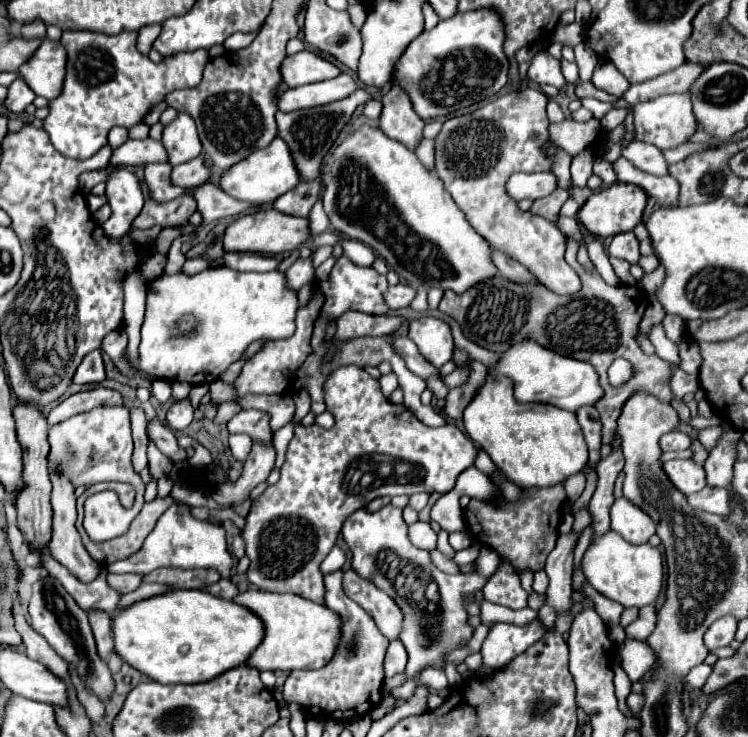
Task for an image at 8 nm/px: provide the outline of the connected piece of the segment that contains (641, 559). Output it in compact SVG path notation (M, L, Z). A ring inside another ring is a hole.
M613 530L607 532L603 538L597 538L585 552L583 572L587 582L601 592L603 596L619 602L623 608L645 608L655 604L657 596L663 588L663 556L657 548L649 544L629 544Z

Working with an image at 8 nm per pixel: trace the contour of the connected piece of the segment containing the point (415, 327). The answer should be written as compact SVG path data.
M421 316L409 324L409 338L417 344L419 352L437 368L441 368L445 362L453 358L453 336L451 326L445 320L439 320L435 316Z

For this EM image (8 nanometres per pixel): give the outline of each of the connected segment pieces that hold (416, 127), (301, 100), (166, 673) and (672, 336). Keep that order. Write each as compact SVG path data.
M393 86L383 96L381 102L383 102L383 112L377 128L389 138L405 144L409 150L415 150L423 140L425 122L417 118L415 110L411 110L407 94L403 94L403 90L397 90L397 86Z
M339 74L333 80L313 82L313 84L305 84L305 86L285 90L277 98L277 108L281 112L313 108L313 106L319 106L319 104L329 104L329 102L335 102L335 100L341 100L357 88L359 88L359 84L357 84L355 78L351 78L349 74Z
M169 590L135 602L111 618L113 652L161 684L195 684L231 670L263 640L261 620L247 608L205 590Z
M666 314L662 324L667 338L672 342L678 344L683 339L685 321L681 317Z

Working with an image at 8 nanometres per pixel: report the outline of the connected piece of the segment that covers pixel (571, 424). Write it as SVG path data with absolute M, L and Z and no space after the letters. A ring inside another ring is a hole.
M509 378L487 380L483 384L483 390L475 394L471 404L463 412L463 424L465 424L469 438L491 456L491 460L503 472L503 476L523 490L549 488L549 486L561 484L569 476L581 472L587 464L587 446L585 446L585 438L577 424L575 414L561 410L557 406L551 406L551 404L519 404L513 398L513 388L511 388Z

